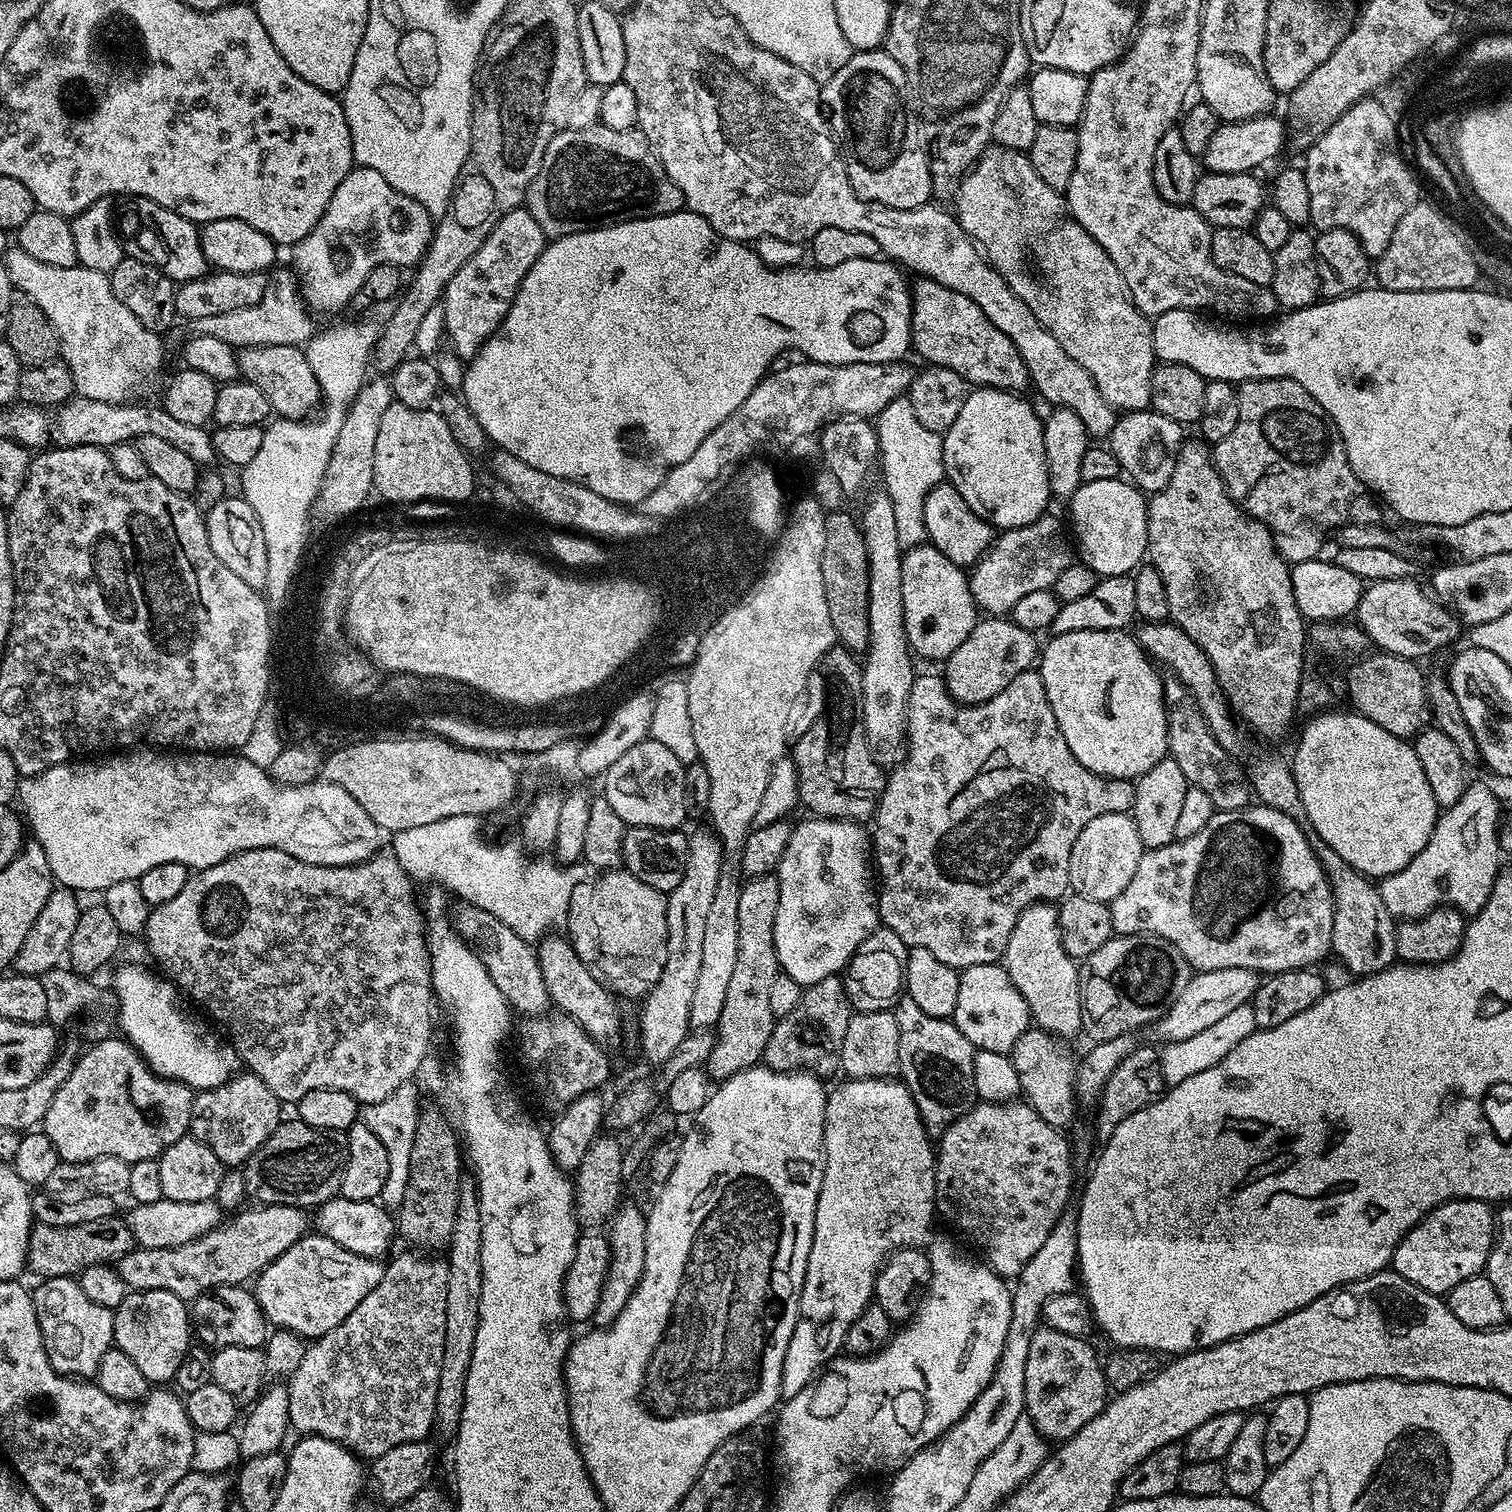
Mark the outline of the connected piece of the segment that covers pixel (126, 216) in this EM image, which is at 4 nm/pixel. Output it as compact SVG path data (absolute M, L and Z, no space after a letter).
M130 196L121 204L124 205L118 208L118 235L131 259L162 270L162 274L174 282L197 280L208 275L210 265L202 254L200 228L191 220L182 218L182 214L174 214L174 210L158 206L158 202L150 202L145 196Z

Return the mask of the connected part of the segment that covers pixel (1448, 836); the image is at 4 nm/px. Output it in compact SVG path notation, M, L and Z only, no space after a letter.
M1467 783L1458 802L1437 817L1426 846L1402 871L1381 879L1383 902L1393 915L1416 919L1443 904L1456 907L1466 916L1479 913L1502 868L1498 836L1501 816L1500 804L1486 785Z

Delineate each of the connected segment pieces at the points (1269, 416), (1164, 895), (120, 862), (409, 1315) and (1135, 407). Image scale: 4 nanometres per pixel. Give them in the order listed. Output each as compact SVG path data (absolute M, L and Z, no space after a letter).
M1246 380L1243 384L1239 385L1238 423L1234 425L1234 431L1231 432L1230 438L1222 438L1222 442L1218 442L1211 449L1211 454L1212 465L1218 470L1222 482L1230 494L1230 498L1236 501L1251 519L1262 521L1276 535L1276 548L1279 550L1281 558L1287 560L1289 565L1301 564L1307 560L1317 559L1321 555L1320 547L1324 544L1324 536L1320 531L1323 528L1339 529L1348 520L1348 507L1352 497L1357 495L1358 492L1356 475L1346 458L1346 450L1344 449L1342 438L1338 434L1336 427L1332 424L1328 412L1322 410L1318 406L1318 402L1314 402L1314 398L1310 398L1310 394L1306 394L1302 390L1302 386L1298 386L1298 382L1293 380Z
M1249 806L1241 808L1239 812L1217 811L1198 830L1198 834L1190 834L1185 840L1173 840L1171 844L1161 848L1149 848L1141 854L1141 861L1134 872L1133 878L1127 883L1117 897L1113 898L1112 931L1117 936L1129 936L1146 932L1149 936L1166 938L1178 950L1182 958L1186 958L1193 970L1205 972L1206 970L1227 970L1229 966L1240 966L1246 970L1254 970L1261 974L1285 972L1295 968L1312 968L1325 955L1329 955L1332 946L1332 923L1334 922L1334 906L1332 905L1332 888L1328 885L1326 874L1320 865L1320 859L1312 853L1312 843L1309 837L1304 837L1301 825L1273 808L1263 806Z
M137 750L132 756L122 753L108 754L103 758L84 758L79 762L55 764L39 776L27 777L21 783L18 800L19 803L24 803L23 815L26 817L31 835L32 832L36 835L33 836L35 843L40 844L42 850L46 850L53 881L57 885L73 890L76 894L83 894L82 892L100 894L105 888L114 886L114 882L137 881L140 876L162 863L182 863L189 870L199 870L218 866L218 862L229 860L237 852L255 848L277 848L302 862L322 866L360 864L377 855L379 848L376 847L380 844L380 836L382 837L381 828L370 818L370 814L366 814L366 810L362 810L362 806L358 806L358 802L354 802L354 798L350 798L350 794L346 794L346 790L342 790L342 786L323 778L317 778L310 784L281 784L273 780L265 769L263 772L254 761L240 755L244 754L217 754L211 750L192 750L187 754L173 754L168 750Z
M407 1251L387 1261L382 1282L354 1306L344 1321L305 1347L298 1370L292 1372L286 1384L290 1398L288 1422L301 1437L321 1436L356 1453L357 1457L368 1456L373 1461L386 1454L386 1450L425 1439L433 1431L435 1395L446 1337L448 1261Z
M997 143L985 148L980 157L976 159L975 164L964 175L963 180L960 181L960 188L954 197L955 204L954 215L964 233L971 240L975 240L976 247L983 252L985 260L992 265L994 270L998 270L998 274L1002 274L1002 278L1008 283L1010 290L1014 290L1014 294L1018 294L1018 298L1022 298L1022 302L1026 302L1026 306L1030 306L1034 318L1038 318L1038 322L1042 322L1042 326L1046 330L1050 330L1050 334L1054 334L1054 338L1058 338L1062 350L1066 350L1066 354L1070 354L1070 358L1074 358L1074 362L1078 362L1078 366L1082 366L1088 371L1090 378L1098 386L1104 401L1113 408L1124 412L1145 411L1152 403L1150 382L1152 381L1152 370L1158 363L1156 351L1152 345L1152 320L1142 315L1133 304L1127 288L1124 287L1122 274L1118 270L1118 266L1114 266L1110 254L1106 254L1106 250L1102 250L1102 246L1098 246L1098 242L1094 242L1094 238L1090 238L1090 234L1086 234L1082 225L1071 216L1067 199L1057 189L1046 186L1046 182L1042 182L1042 178L1038 178L1027 155L1017 148L1004 148Z

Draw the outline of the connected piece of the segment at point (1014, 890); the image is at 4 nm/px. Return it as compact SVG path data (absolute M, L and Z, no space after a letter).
M1029 670L1018 674L1018 678L1014 678L1014 682L1010 682L1010 686L1006 686L1006 690L1002 690L998 694L994 694L994 698L990 698L981 704L962 704L956 701L948 692L943 679L939 675L936 676L920 676L917 675L910 686L910 698L908 699L908 726L906 729L906 755L899 766L891 769L890 775L884 781L884 793L880 796L877 803L874 821L876 820L876 836L874 832L874 868L878 873L878 907L880 910L880 924L890 929L894 934L898 934L898 938L902 938L902 942L907 944L909 948L921 948L922 950L930 950L930 954L934 954L934 958L946 962L946 966L957 970L963 970L970 966L982 966L983 964L994 964L1004 959L1004 951L1006 950L1006 942L1010 942L1010 930L1014 930L1014 922L1018 922L1018 918L1022 914L1022 910L1026 910L1031 904L1043 904L1045 902L1056 902L1061 898L1067 897L1070 892L1070 854L1074 842L1082 833L1083 827L1089 825L1094 818L1099 815L1131 813L1132 803L1134 802L1134 794L1136 793L1136 785L1131 780L1115 780L1109 776L1099 776L1090 770L1086 770L1086 766L1082 766L1078 762L1078 758L1074 758L1074 754L1070 754L1070 746L1066 746L1066 738L1062 738L1062 730L1058 730L1058 718L1054 718L1054 710L1050 710L1050 698L1046 698L1046 686L1042 686L1042 678L1039 671Z

